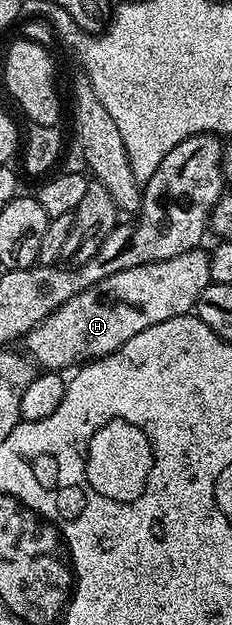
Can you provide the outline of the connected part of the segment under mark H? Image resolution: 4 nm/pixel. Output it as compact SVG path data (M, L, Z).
M196 249L160 263L143 263L140 267L113 273L65 301L65 305L35 326L25 336L26 354L51 373L63 373L66 367L103 359L121 349L129 337L137 337L137 333L149 329L149 325L161 325L161 321L169 321L175 315L194 312L197 297L201 297L212 282L210 260L206 250Z

